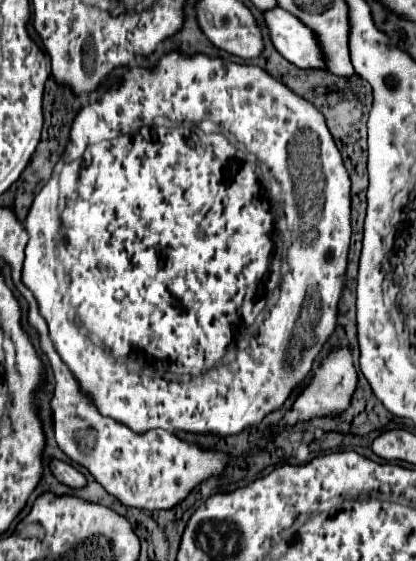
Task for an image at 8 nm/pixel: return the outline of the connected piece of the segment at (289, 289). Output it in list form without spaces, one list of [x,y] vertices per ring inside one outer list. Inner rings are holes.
[[[171,51],[161,55],[153,69],[131,67],[119,83],[109,87],[99,99],[91,99],[81,111],[75,115],[69,131],[67,149],[57,163],[51,181],[35,195],[33,205],[25,217],[25,231],[29,235],[29,243],[25,247],[25,263],[23,263],[23,285],[35,295],[39,303],[39,313],[47,321],[49,337],[69,367],[75,379],[79,379],[81,391],[91,395],[93,405],[99,413],[115,419],[117,423],[129,427],[135,433],[147,433],[151,429],[165,431],[185,431],[193,435],[213,435],[213,437],[229,437],[237,435],[249,427],[259,425],[269,413],[277,411],[291,391],[303,383],[303,379],[313,369],[313,361],[331,337],[337,327],[339,299],[345,287],[345,271],[347,271],[347,255],[351,245],[351,179],[343,163],[343,155],[339,153],[335,139],[327,127],[325,115],[307,99],[291,91],[281,79],[267,75],[265,69],[257,65],[239,65],[223,57],[209,57],[205,53],[185,55],[181,51]],[[203,119],[213,119],[221,131],[231,131],[237,141],[245,143],[249,153],[259,155],[259,161],[271,169],[271,175],[281,181],[283,193],[281,199],[289,205],[289,225],[293,227],[293,247],[289,247],[289,275],[281,277],[280,264],[273,262],[274,218],[270,211],[270,201],[261,193],[261,185],[249,183],[249,161],[241,161],[237,157],[237,147],[223,133],[205,133],[197,129],[197,123]],[[175,123],[189,123],[195,129],[189,133],[181,133],[181,129],[171,127]],[[55,247],[59,251],[59,267],[55,267]],[[267,277],[265,286],[268,291],[275,289],[279,283],[279,303],[275,303],[275,311],[267,315],[267,323],[263,323],[263,335],[259,335],[253,349],[237,351],[235,363],[223,363],[227,347],[235,345],[235,331],[241,325],[241,305],[243,297],[249,289],[257,289],[259,282]]]

